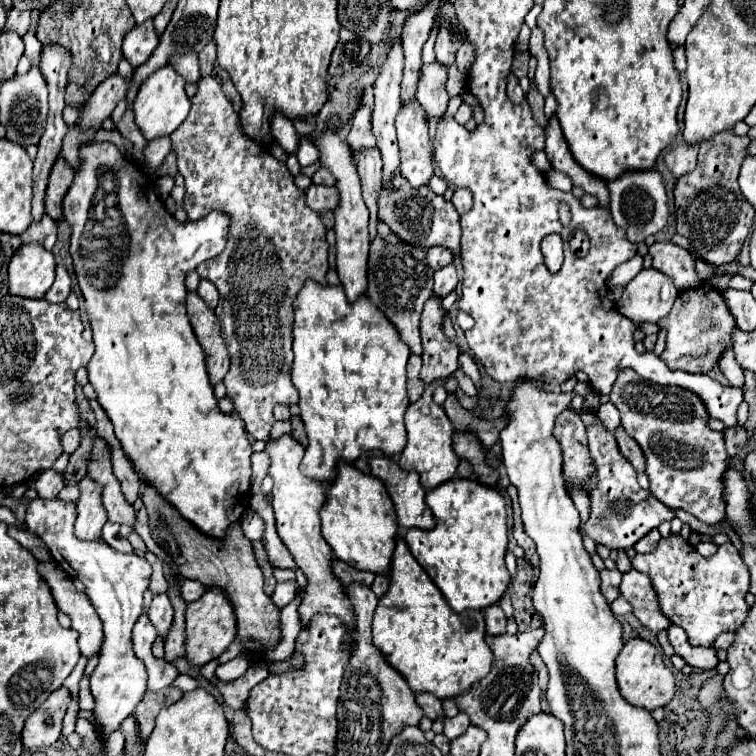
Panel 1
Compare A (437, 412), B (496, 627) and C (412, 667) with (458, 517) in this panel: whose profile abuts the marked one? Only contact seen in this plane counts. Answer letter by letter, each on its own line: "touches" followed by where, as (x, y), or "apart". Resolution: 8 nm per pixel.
A: touches (441, 483)
B: touches (490, 604)
C: touches (433, 581)

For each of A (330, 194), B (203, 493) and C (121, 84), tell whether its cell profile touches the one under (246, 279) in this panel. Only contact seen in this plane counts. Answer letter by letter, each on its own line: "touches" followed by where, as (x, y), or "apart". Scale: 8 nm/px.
A: touches (307, 205)
B: touches (228, 233)
C: apart

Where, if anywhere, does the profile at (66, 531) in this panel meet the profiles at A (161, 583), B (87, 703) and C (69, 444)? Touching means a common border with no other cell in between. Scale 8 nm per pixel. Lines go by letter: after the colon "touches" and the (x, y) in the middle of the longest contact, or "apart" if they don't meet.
A: touches (151, 569)
B: touches (92, 694)
C: apart

